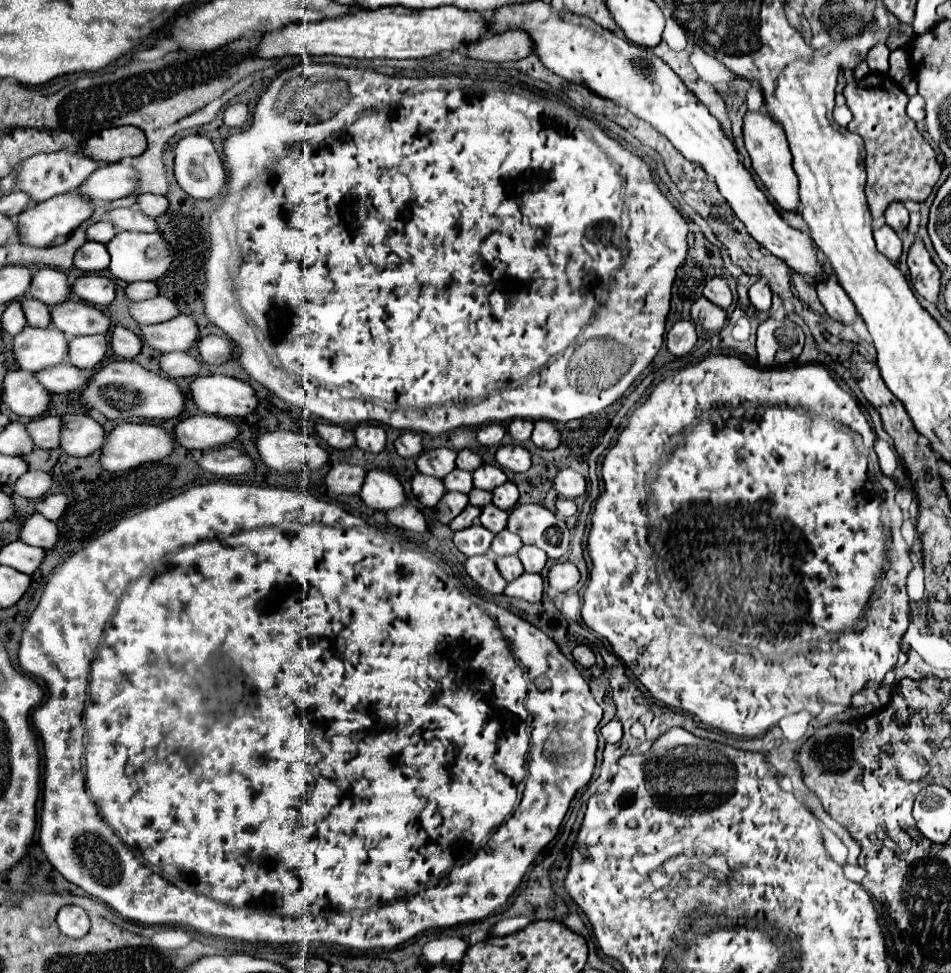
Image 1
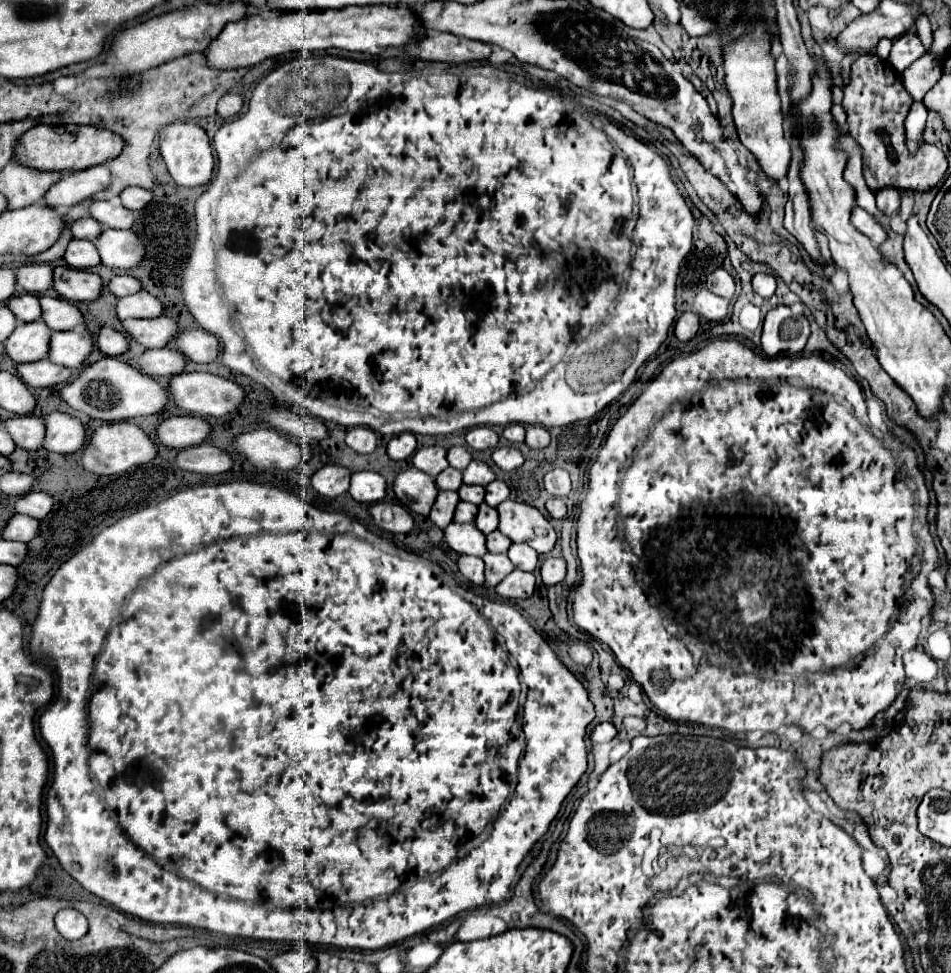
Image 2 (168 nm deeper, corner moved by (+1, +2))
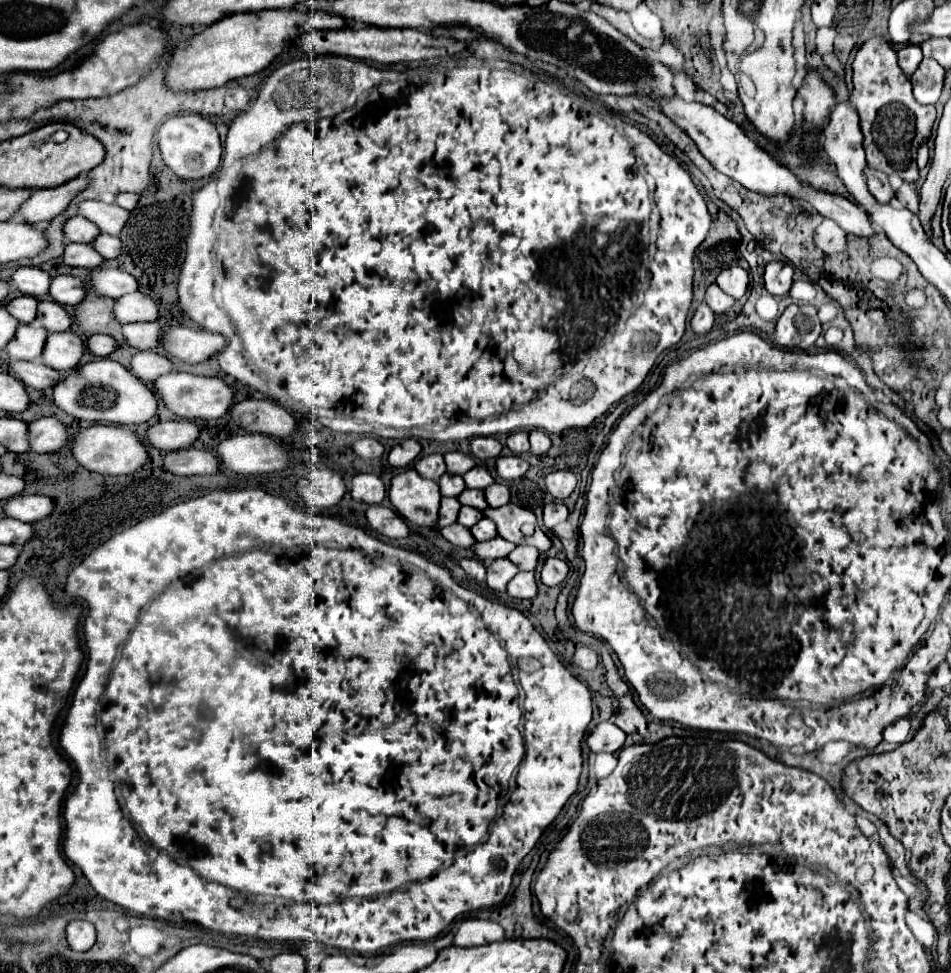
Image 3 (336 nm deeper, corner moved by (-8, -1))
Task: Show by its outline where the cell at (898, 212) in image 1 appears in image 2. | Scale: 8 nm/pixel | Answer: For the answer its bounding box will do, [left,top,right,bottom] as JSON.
[875,187,901,215]

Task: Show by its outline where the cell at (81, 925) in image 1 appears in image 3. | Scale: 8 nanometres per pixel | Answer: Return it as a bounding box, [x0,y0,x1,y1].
[66,920,96,952]

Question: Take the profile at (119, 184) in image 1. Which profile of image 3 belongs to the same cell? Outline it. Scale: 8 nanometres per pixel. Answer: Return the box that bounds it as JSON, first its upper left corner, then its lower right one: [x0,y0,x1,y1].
[18,176,90,224]

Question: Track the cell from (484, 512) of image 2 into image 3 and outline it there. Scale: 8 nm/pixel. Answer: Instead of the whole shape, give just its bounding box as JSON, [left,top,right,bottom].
[472,518,498,542]

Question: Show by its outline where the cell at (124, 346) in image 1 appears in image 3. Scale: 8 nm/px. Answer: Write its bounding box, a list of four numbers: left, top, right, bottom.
[88,334,118,358]

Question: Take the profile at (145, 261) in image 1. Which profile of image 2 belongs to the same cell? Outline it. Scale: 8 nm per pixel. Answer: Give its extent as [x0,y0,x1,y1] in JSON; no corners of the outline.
[95,229,145,269]

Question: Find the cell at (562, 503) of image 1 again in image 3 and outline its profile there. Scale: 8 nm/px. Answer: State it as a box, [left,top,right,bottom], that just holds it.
[544,502,568,530]

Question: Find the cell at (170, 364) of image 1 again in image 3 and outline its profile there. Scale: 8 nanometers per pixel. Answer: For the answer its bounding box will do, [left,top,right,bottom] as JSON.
[132,350,174,382]

